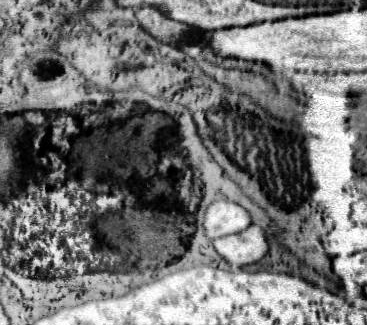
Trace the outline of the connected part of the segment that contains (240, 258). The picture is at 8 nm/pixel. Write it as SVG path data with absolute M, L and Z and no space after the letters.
M250 225L242 233L216 239L214 249L230 267L236 269L260 261L268 253L268 241L260 227Z

